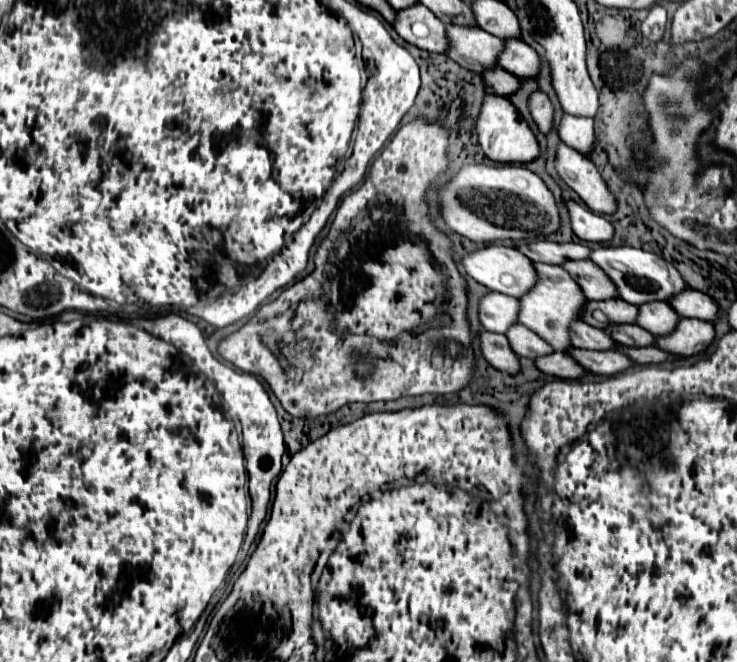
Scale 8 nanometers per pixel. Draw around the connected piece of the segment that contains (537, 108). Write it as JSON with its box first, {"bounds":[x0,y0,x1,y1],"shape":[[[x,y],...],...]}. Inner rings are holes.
{"bounds":[529,91,555,133],"shape":[[[535,91],[531,95],[531,99],[529,99],[529,109],[531,109],[531,115],[533,115],[535,123],[539,125],[539,129],[543,133],[549,133],[553,129],[553,113],[555,113],[555,109],[553,109],[547,93]]]}

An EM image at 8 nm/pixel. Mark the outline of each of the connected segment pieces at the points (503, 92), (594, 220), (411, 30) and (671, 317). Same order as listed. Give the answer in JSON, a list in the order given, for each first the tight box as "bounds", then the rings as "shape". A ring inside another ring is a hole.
[{"bounds":[483,69,519,97],"shape":[[[493,69],[493,71],[485,71],[483,73],[485,79],[485,87],[489,89],[489,93],[493,95],[501,95],[501,97],[511,97],[513,93],[519,91],[519,79],[511,73],[507,73],[505,69]]]},{"bounds":[567,199,615,243],"shape":[[[573,199],[567,201],[567,207],[571,213],[573,231],[579,239],[583,239],[587,243],[609,243],[613,239],[615,229],[603,215],[597,215],[589,209],[583,209]]]},{"bounds":[393,3,449,53],"shape":[[[421,3],[399,11],[393,27],[407,43],[417,45],[419,49],[425,49],[431,53],[447,53],[449,51],[445,23],[439,21]]]},{"bounds":[637,301,681,335],"shape":[[[655,301],[655,303],[645,303],[639,307],[637,325],[645,327],[653,335],[669,335],[675,331],[679,319],[681,317],[669,303]]]}]

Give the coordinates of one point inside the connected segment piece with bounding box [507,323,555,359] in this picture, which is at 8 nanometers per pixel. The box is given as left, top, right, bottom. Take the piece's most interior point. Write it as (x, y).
(525, 343)

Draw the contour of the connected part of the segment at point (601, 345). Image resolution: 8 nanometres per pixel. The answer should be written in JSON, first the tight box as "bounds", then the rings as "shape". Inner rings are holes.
{"bounds":[571,321,617,351],"shape":[[[583,321],[573,323],[571,343],[577,349],[591,349],[591,351],[609,351],[609,349],[617,347],[615,339],[607,331],[591,327],[591,325],[583,323]]]}

